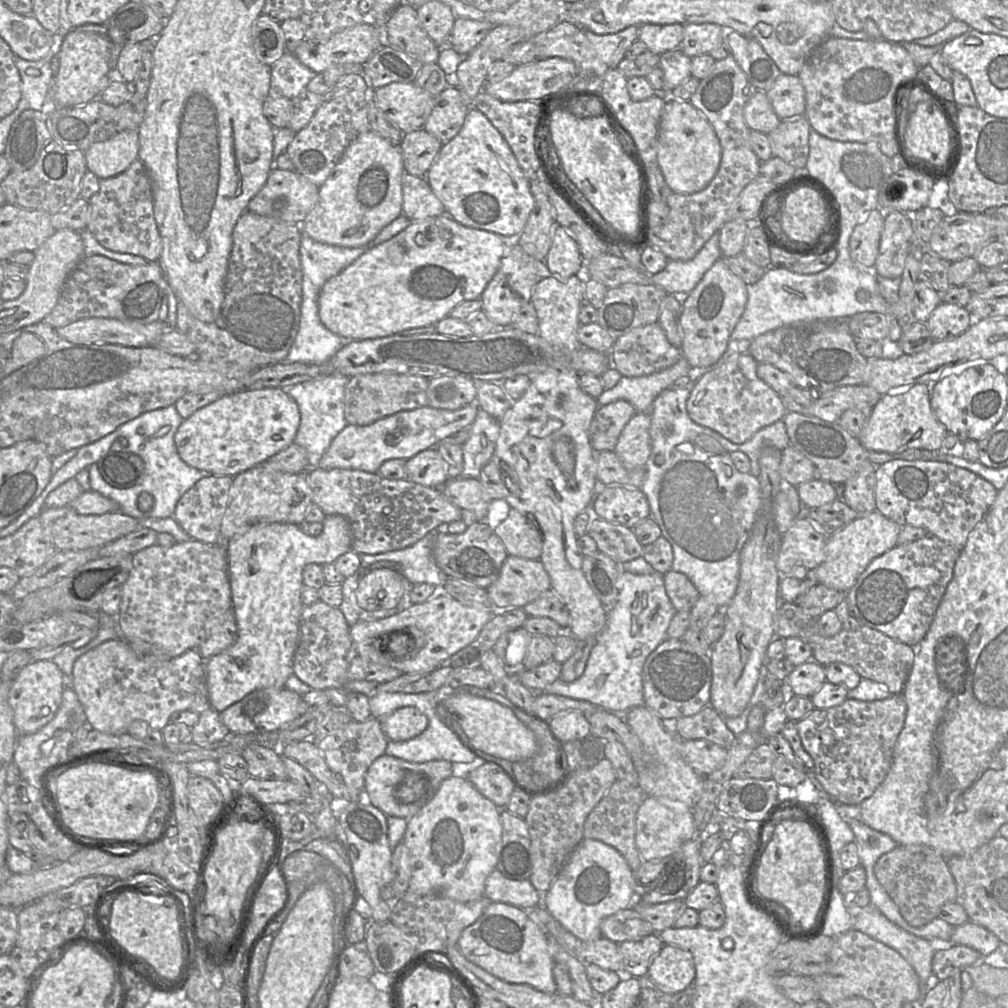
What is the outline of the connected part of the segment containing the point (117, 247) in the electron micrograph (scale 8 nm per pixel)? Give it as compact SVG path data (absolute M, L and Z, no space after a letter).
M135 160L124 172L100 179L99 190L88 200L87 228L106 249L144 257L148 262L158 261L162 253L162 239L154 218L151 181L146 167Z

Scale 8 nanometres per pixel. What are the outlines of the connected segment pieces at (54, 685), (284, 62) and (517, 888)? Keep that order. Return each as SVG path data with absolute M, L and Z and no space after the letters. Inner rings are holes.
M52 660L31 661L15 677L9 692L14 724L19 736L33 734L50 722L62 700L66 679Z
M290 52L271 65L271 95L295 98L318 73L302 64Z
M497 868L486 879L484 896L493 902L503 902L524 910L542 905L543 895L530 880L513 880L504 876Z

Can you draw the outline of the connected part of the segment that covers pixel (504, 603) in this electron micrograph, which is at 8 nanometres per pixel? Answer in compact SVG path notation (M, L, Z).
M508 555L498 579L486 590L495 609L523 608L551 589L542 562Z

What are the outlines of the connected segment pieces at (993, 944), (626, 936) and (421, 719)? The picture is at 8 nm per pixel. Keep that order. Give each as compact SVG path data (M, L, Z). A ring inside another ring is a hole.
M971 920L955 927L950 942L953 945L971 947L978 951L981 956L988 956L1001 945L996 935Z
M633 907L606 917L600 924L600 931L603 937L618 944L624 941L641 940L654 933L651 923Z
M413 706L398 708L379 721L382 731L391 741L412 739L428 726L428 718Z

